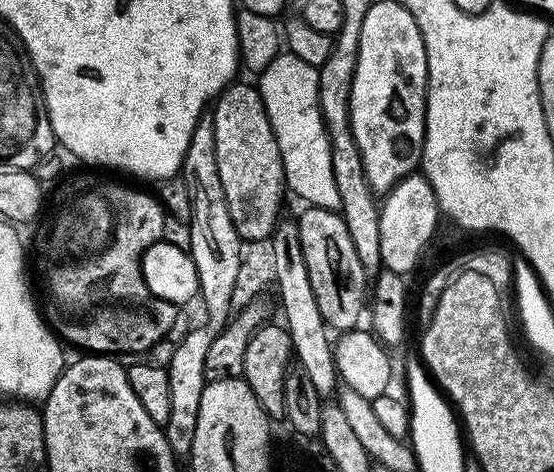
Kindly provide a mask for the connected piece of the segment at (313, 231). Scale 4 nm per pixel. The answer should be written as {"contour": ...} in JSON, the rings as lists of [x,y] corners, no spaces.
{"contour":[[[309,206],[296,219],[299,228],[299,244],[303,248],[303,260],[307,264],[307,272],[311,276],[311,288],[315,292],[315,304],[319,304],[319,316],[323,316],[326,326],[333,332],[358,329],[357,322],[367,310],[367,275],[363,264],[359,264],[359,255],[355,252],[355,244],[351,244],[351,236],[347,232],[347,224],[336,210],[324,210],[318,206]]]}

